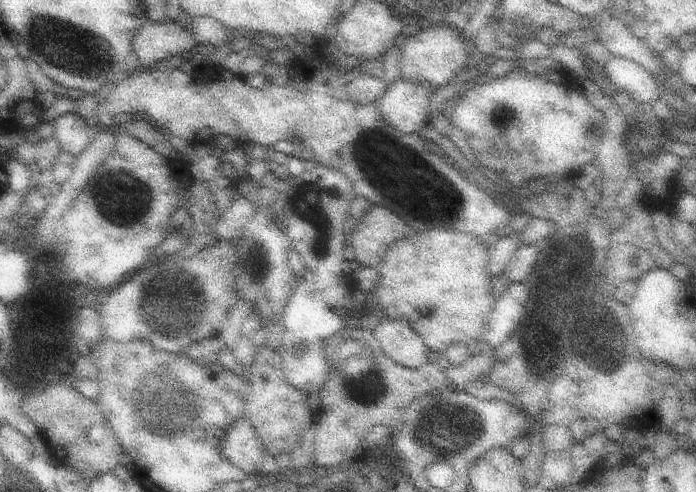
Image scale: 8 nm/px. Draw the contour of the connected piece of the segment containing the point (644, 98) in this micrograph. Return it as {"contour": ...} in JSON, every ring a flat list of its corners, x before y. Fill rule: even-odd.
{"contour":[[609,54,609,60,603,64,603,70,605,70,609,82,619,92,621,90,629,92,629,96,635,98,637,102,653,104,653,100,661,96,659,84,653,78,653,74,649,70,645,70,641,64,637,64,635,60,627,60,627,58]]}

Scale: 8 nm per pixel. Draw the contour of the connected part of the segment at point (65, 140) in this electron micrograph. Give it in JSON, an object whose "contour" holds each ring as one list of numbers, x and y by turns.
{"contour":[[77,112,63,114,57,120,53,120,51,124,53,124,53,132,55,132,53,136,59,140,63,152,69,152,77,158,91,144,93,136,89,136,89,128]]}

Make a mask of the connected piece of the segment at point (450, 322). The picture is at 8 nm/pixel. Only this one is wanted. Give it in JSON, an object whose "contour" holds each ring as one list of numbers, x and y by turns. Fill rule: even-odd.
{"contour":[[409,228,409,234,393,242,393,246,385,252,383,262,377,266,379,284,373,292,379,304,383,306,383,314,389,316,391,320,397,318,407,320,409,326,425,342,429,352,443,354,453,344,465,344,469,348,477,348,479,342,485,338,485,332,489,328,489,314,495,306,487,250,489,250,489,242,479,240,469,232,445,230,445,228,443,230,431,228,417,232]]}

